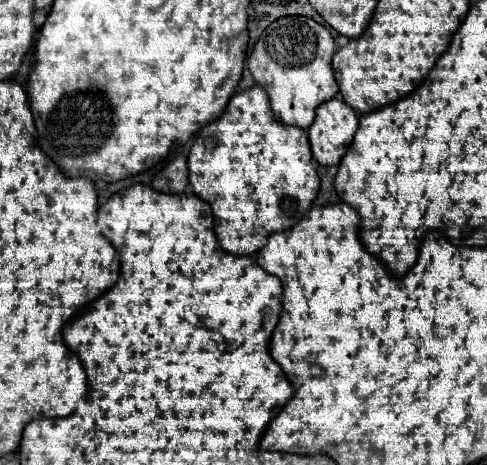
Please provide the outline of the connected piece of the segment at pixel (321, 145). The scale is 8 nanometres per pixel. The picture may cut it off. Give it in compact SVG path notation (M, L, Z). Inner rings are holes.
M329 100L317 108L315 122L309 128L313 158L323 166L339 164L357 132L357 112L343 100Z

